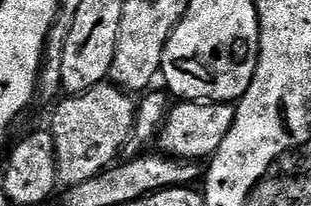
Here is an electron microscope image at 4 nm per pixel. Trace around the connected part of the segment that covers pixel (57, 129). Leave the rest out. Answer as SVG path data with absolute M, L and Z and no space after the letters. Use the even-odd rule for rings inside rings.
M103 83L87 93L70 95L65 99L67 101L59 100L53 106L48 132L56 143L59 182L69 187L84 183L84 179L92 179L92 175L103 173L119 160L118 152L126 144L131 144L138 111L135 98L113 83Z

